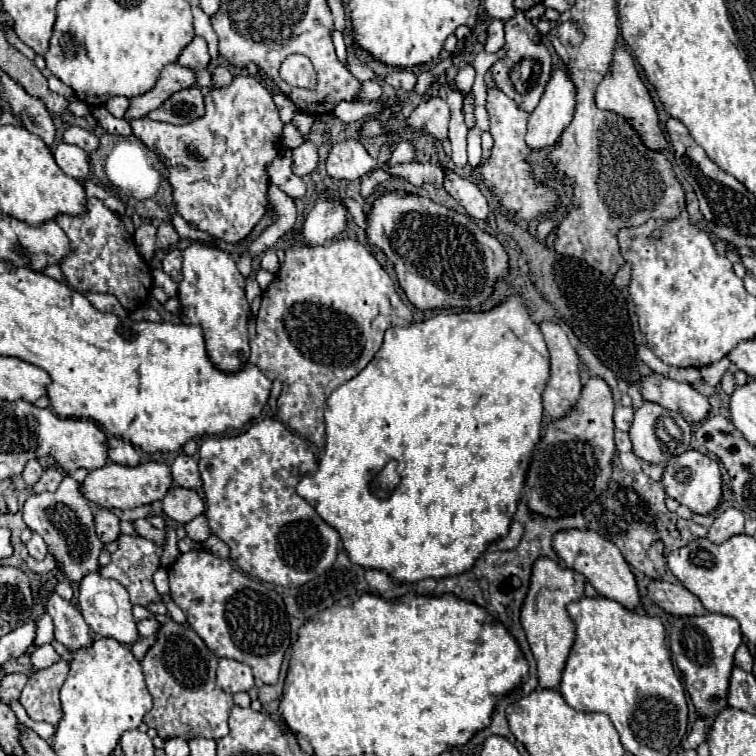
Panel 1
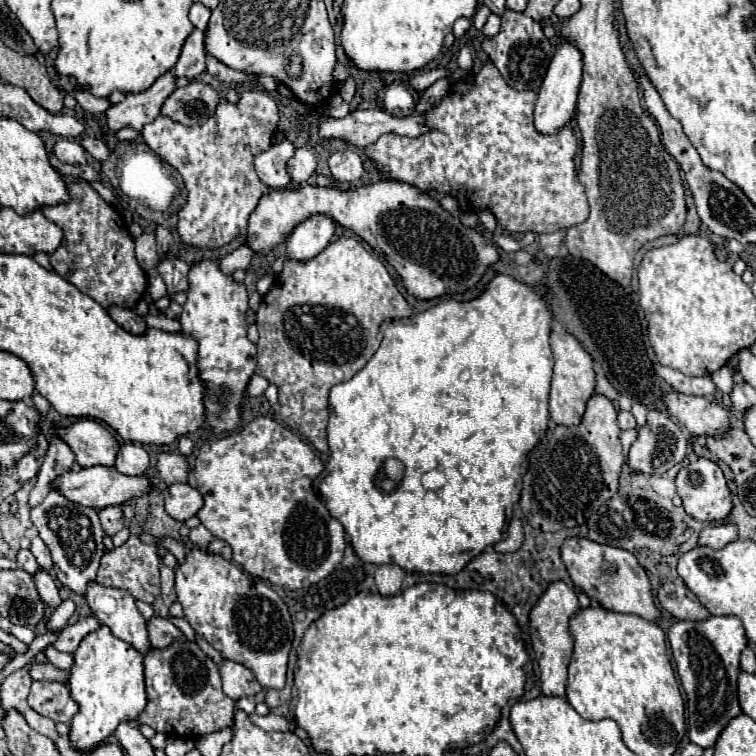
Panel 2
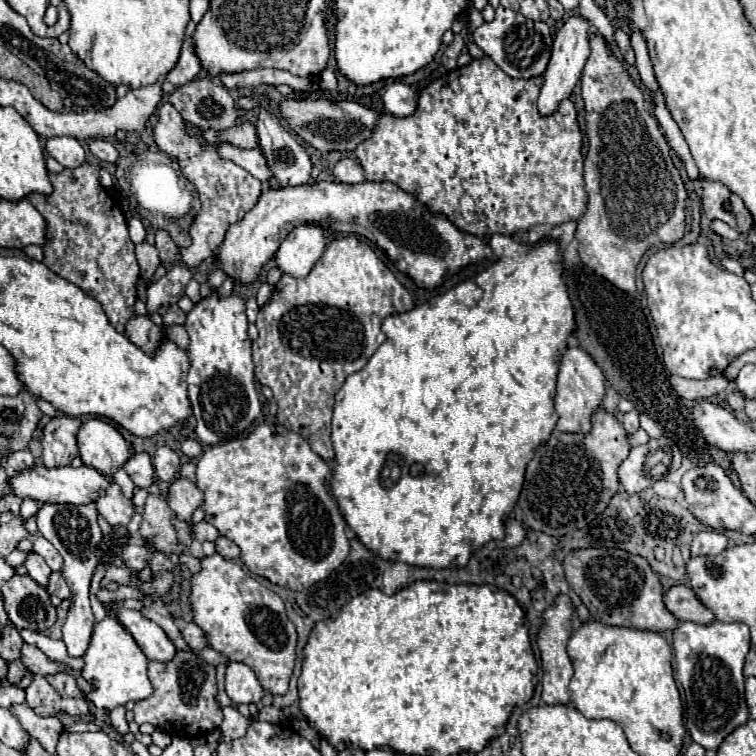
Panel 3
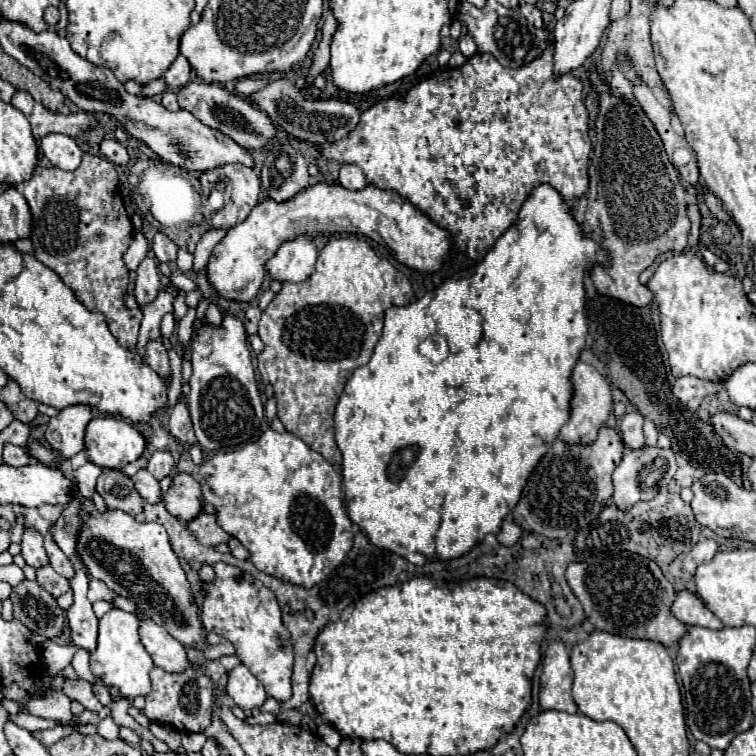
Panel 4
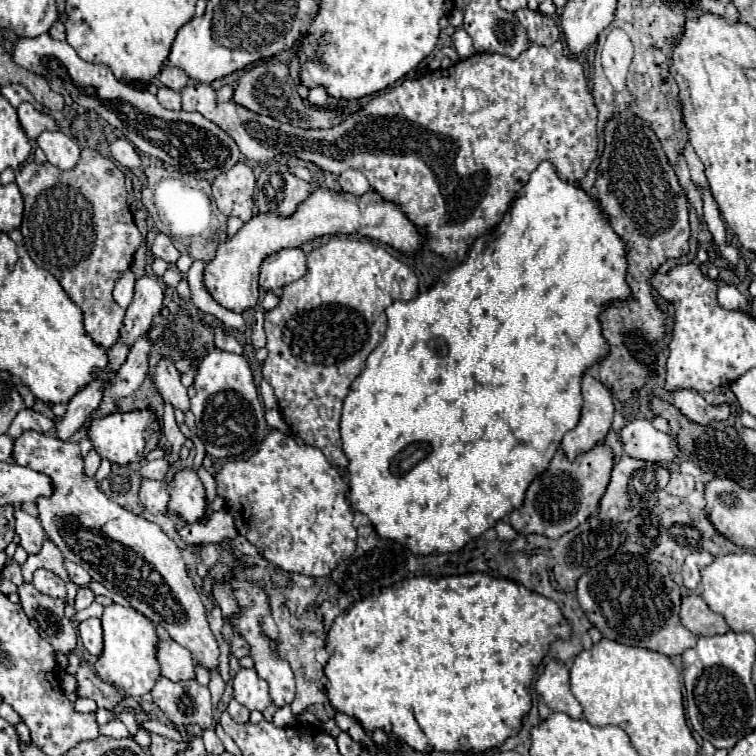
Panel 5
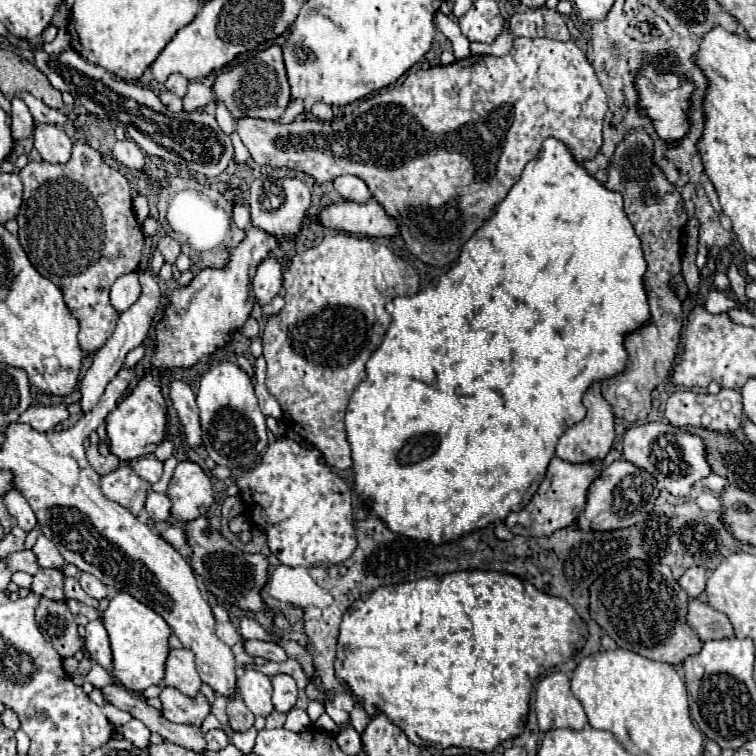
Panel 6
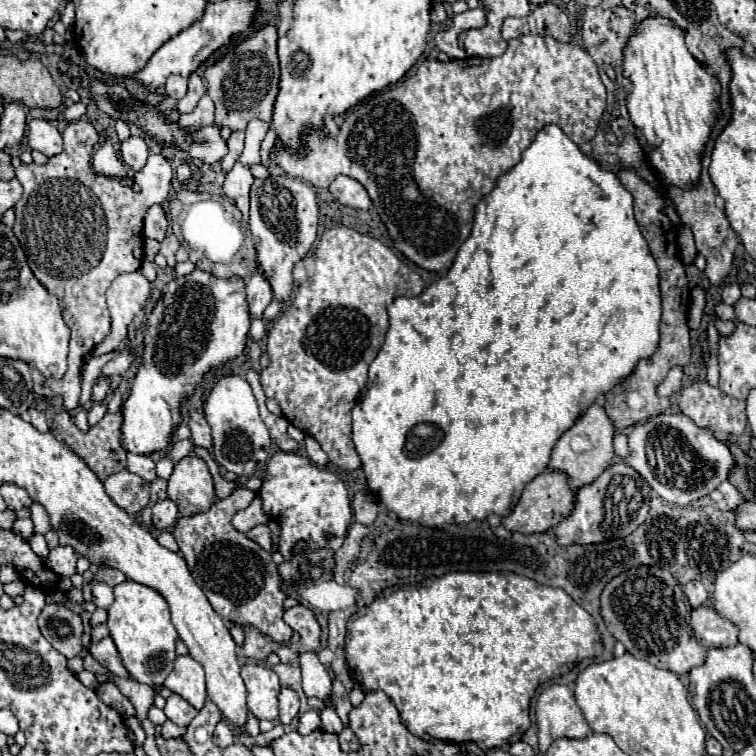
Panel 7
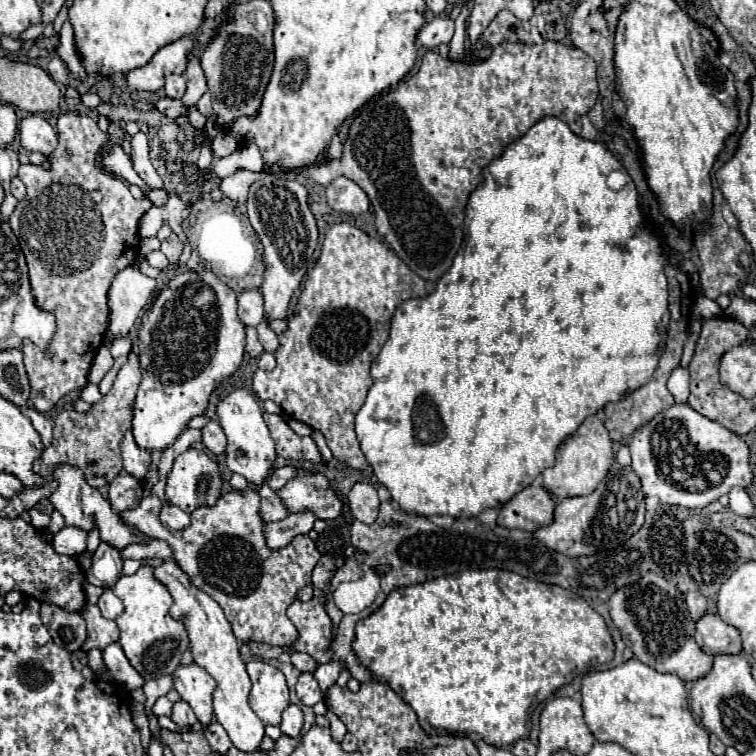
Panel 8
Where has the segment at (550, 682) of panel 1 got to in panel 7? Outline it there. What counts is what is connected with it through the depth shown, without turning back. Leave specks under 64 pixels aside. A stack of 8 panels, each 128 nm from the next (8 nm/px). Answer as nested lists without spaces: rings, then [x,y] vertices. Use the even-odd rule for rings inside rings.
[[[551,683],[538,696],[536,704],[536,724],[538,724],[538,748],[546,754],[548,746],[558,738],[586,738],[590,736],[590,726],[576,704],[574,694],[568,686]]]

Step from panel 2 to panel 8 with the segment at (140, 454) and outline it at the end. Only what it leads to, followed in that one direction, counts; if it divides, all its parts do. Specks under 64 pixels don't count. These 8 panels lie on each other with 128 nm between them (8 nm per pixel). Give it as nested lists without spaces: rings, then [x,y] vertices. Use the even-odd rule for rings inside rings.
[[[166,506],[160,512],[160,522],[168,530],[184,530],[184,528],[190,526],[190,514],[180,510],[178,506]]]

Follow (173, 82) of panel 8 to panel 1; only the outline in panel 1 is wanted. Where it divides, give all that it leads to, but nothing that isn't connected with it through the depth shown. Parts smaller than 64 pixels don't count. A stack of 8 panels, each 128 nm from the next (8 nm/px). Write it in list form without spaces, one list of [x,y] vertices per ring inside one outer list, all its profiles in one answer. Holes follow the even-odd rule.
[[[196,36],[180,54],[178,58],[178,64],[180,66],[186,66],[190,68],[192,72],[198,72],[202,68],[208,68],[210,64],[210,56],[208,56],[208,46],[206,46],[206,40]]]

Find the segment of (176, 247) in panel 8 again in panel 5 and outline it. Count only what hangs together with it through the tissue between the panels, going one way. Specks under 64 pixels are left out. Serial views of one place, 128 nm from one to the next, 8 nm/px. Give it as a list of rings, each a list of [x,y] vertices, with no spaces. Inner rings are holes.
[[[158,234],[154,244],[152,244],[152,256],[154,258],[162,258],[166,260],[168,264],[176,264],[176,260],[180,258],[180,252],[176,250],[176,246],[172,244],[170,236],[166,234]]]

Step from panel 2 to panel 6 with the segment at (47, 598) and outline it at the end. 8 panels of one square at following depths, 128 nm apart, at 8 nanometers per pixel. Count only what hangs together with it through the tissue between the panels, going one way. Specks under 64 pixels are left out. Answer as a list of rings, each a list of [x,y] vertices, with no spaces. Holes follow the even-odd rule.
[[[8,490],[8,492],[2,496],[2,500],[4,500],[4,504],[6,504],[10,516],[16,518],[16,522],[18,522],[18,526],[20,526],[22,530],[30,532],[30,530],[36,526],[38,520],[36,520],[36,516],[34,516],[34,512],[32,512],[28,500],[26,500],[20,492]]]

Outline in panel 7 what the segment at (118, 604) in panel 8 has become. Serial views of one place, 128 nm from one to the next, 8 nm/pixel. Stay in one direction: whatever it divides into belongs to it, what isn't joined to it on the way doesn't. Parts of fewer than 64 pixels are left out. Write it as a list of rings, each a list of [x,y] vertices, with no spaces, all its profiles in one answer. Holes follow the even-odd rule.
[[[96,582],[92,586],[92,596],[94,596],[94,604],[98,608],[104,608],[104,610],[108,610],[112,606],[112,602],[114,602],[112,588],[108,584],[104,584],[104,582]]]

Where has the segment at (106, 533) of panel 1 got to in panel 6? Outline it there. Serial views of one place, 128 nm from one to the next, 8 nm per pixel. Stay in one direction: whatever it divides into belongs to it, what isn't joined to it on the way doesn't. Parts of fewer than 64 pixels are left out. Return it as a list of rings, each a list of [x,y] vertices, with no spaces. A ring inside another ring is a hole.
[[[122,464],[118,470],[102,476],[102,492],[108,500],[118,502],[134,516],[144,508],[150,484],[134,474],[128,464]]]

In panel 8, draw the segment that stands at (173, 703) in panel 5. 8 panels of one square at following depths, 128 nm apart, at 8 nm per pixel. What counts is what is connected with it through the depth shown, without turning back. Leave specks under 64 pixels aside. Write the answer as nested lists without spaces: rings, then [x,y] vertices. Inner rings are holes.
[[[176,702],[174,704],[174,710],[172,710],[172,716],[170,716],[178,726],[192,726],[196,722],[196,716],[192,712],[192,708],[186,704],[186,702]]]

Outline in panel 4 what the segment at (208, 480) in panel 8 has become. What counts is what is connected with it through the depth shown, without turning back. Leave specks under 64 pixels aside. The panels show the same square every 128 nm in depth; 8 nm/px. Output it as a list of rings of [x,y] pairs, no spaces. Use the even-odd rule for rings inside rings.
[[[174,474],[172,486],[164,494],[166,510],[182,522],[190,522],[202,512],[200,484],[190,474]]]

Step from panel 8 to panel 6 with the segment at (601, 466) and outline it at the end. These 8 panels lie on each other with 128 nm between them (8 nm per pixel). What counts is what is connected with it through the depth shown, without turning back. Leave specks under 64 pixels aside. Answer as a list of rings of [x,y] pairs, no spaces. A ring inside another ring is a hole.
[[[592,390],[586,392],[584,396],[584,406],[588,410],[586,418],[572,424],[558,440],[558,446],[556,446],[556,456],[566,460],[566,462],[572,462],[572,464],[580,464],[580,462],[602,462],[606,458],[606,454],[610,452],[612,444],[614,444],[614,414],[612,414],[612,406],[602,398],[602,396],[596,396]]]

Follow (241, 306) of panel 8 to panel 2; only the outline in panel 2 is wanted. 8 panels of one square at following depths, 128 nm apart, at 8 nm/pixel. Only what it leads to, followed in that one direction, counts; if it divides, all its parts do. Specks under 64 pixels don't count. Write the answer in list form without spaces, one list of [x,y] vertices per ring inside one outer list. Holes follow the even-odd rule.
[[[312,216],[306,222],[298,224],[286,240],[288,258],[296,262],[306,262],[318,256],[330,242],[334,234],[334,220],[328,216]]]

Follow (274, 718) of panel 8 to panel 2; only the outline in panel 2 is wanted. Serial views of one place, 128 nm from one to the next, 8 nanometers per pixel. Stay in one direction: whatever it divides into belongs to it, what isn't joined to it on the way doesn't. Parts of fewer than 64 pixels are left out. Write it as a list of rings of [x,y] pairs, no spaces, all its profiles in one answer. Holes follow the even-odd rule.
[[[224,660],[224,664],[220,666],[220,676],[222,676],[224,694],[230,696],[232,700],[256,696],[262,690],[262,686],[256,682],[254,674],[238,662]]]

